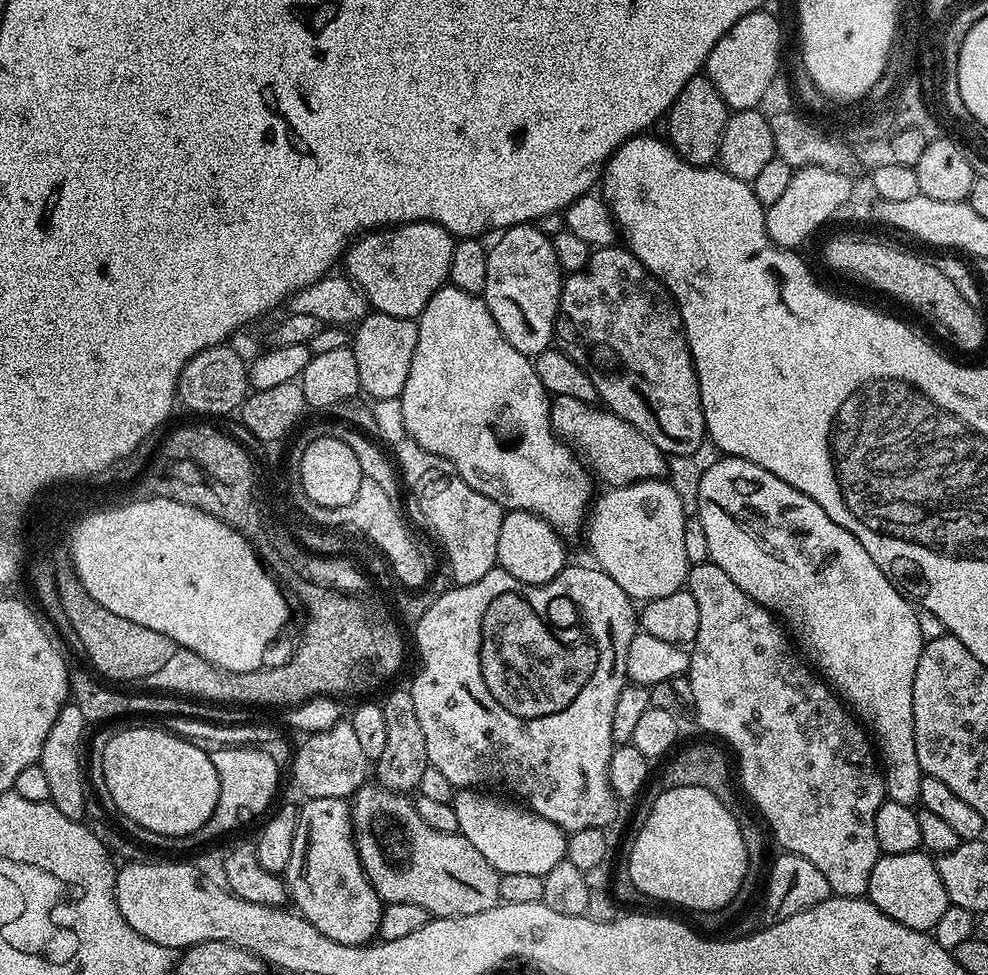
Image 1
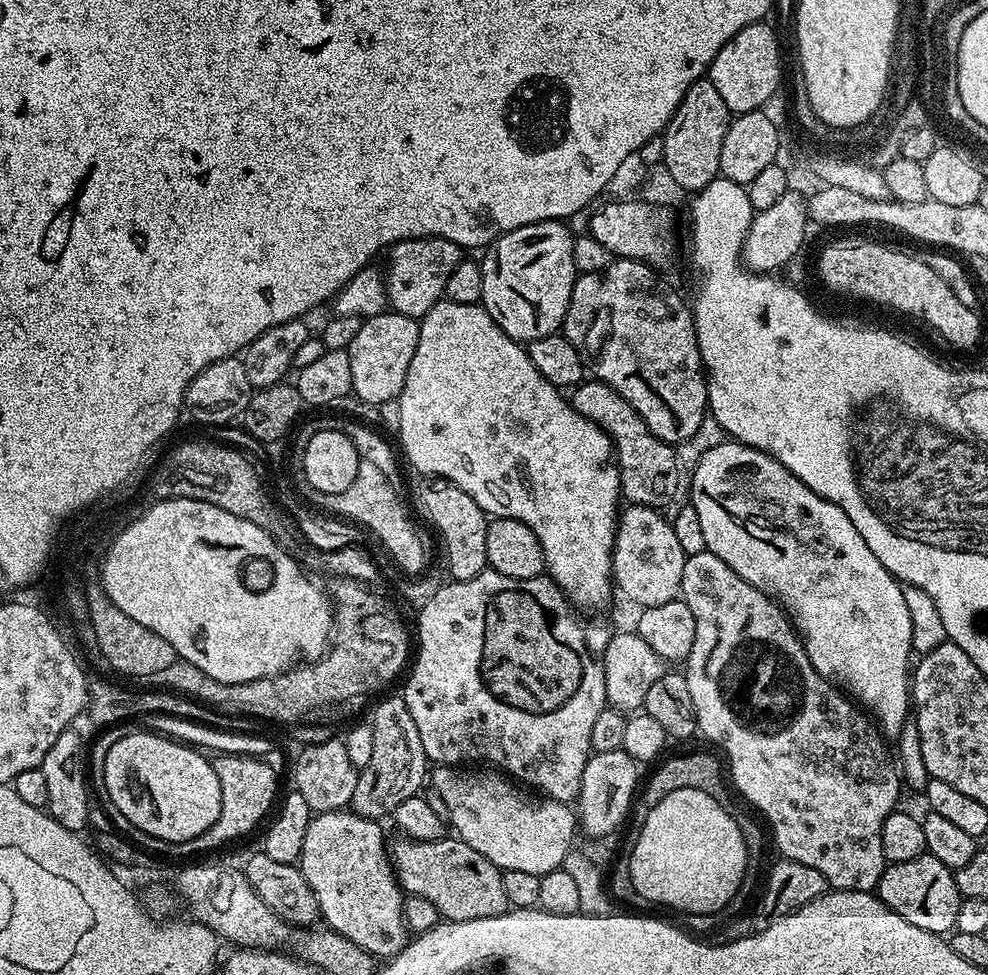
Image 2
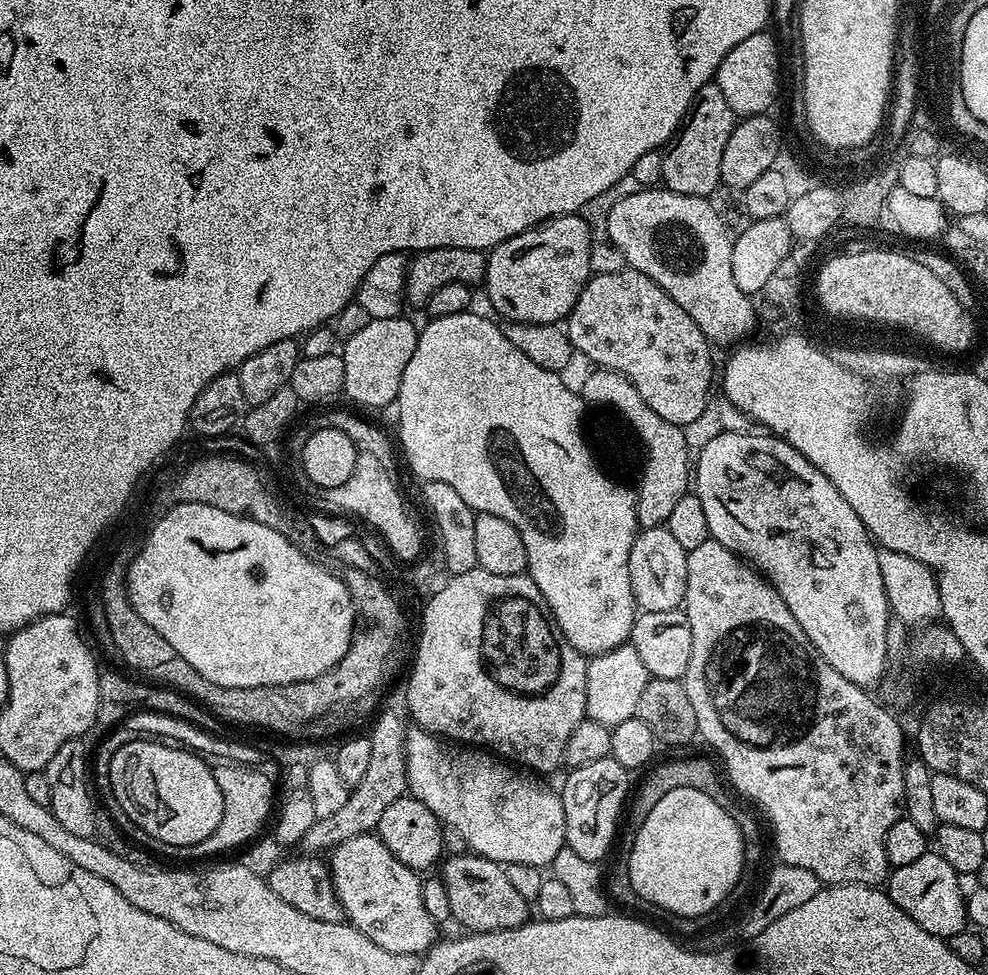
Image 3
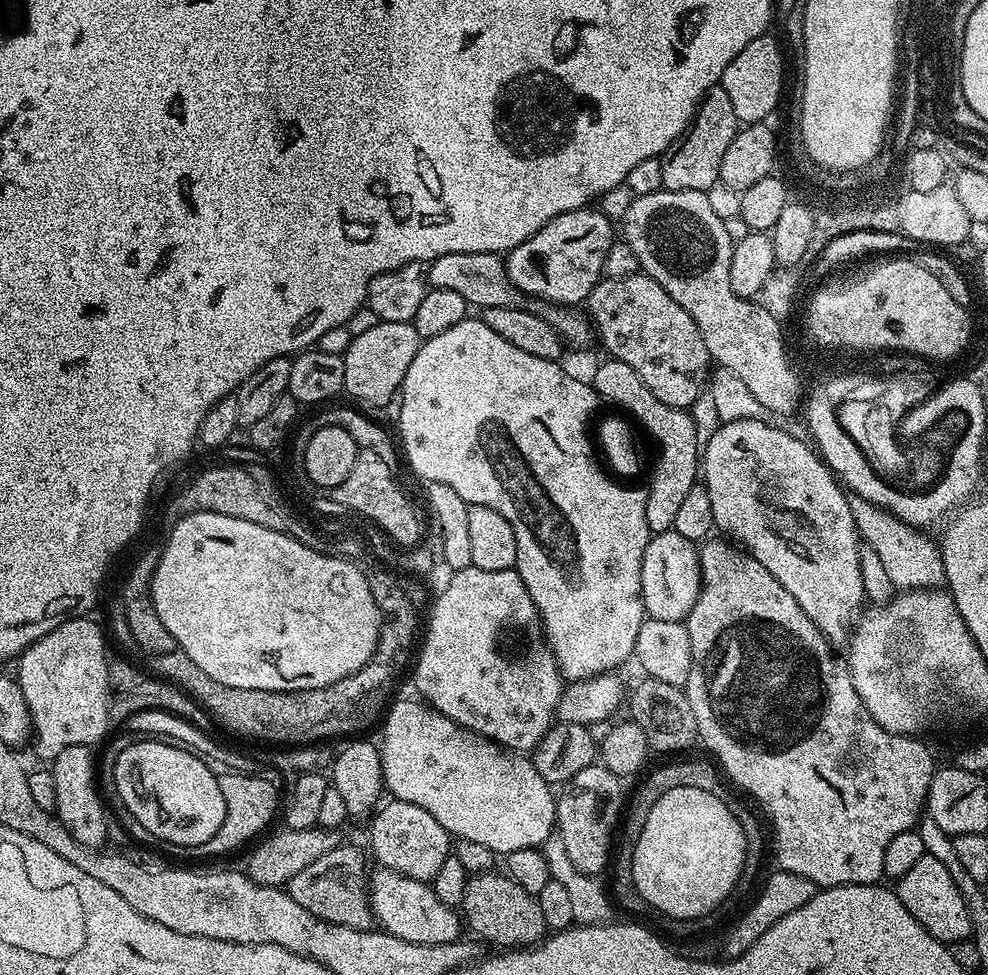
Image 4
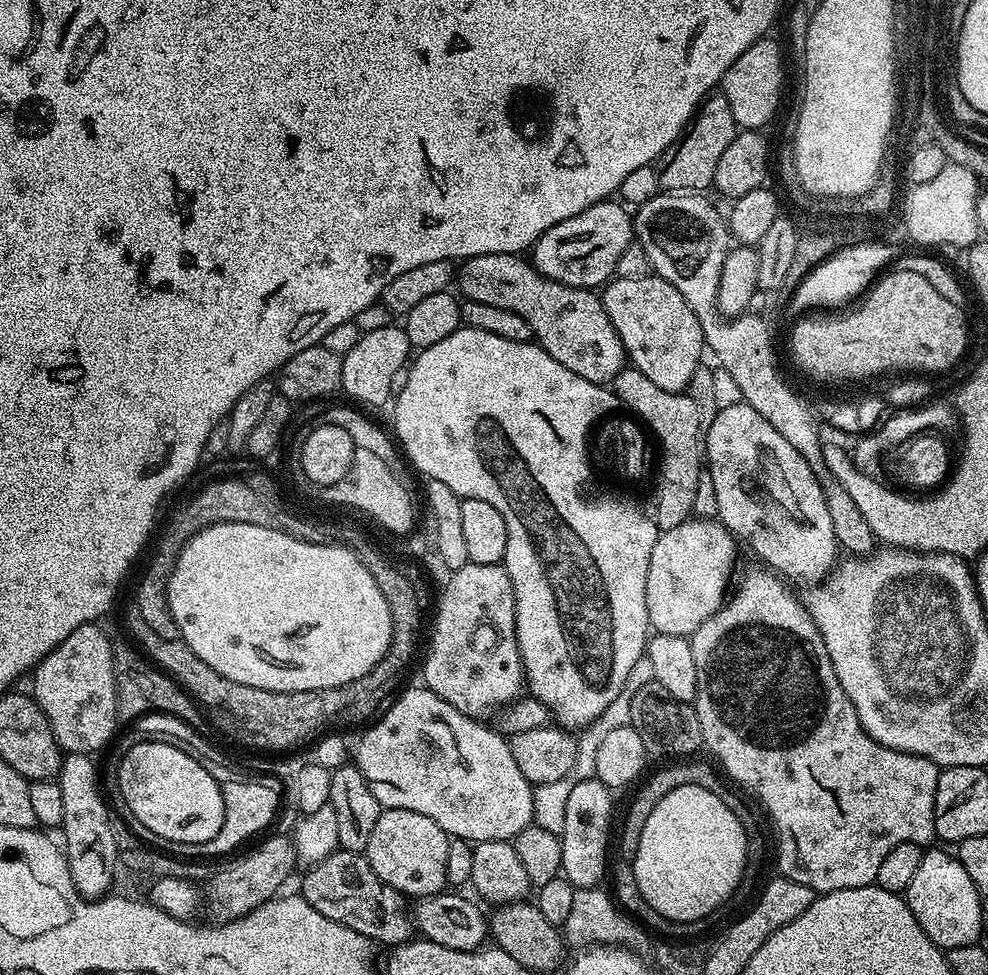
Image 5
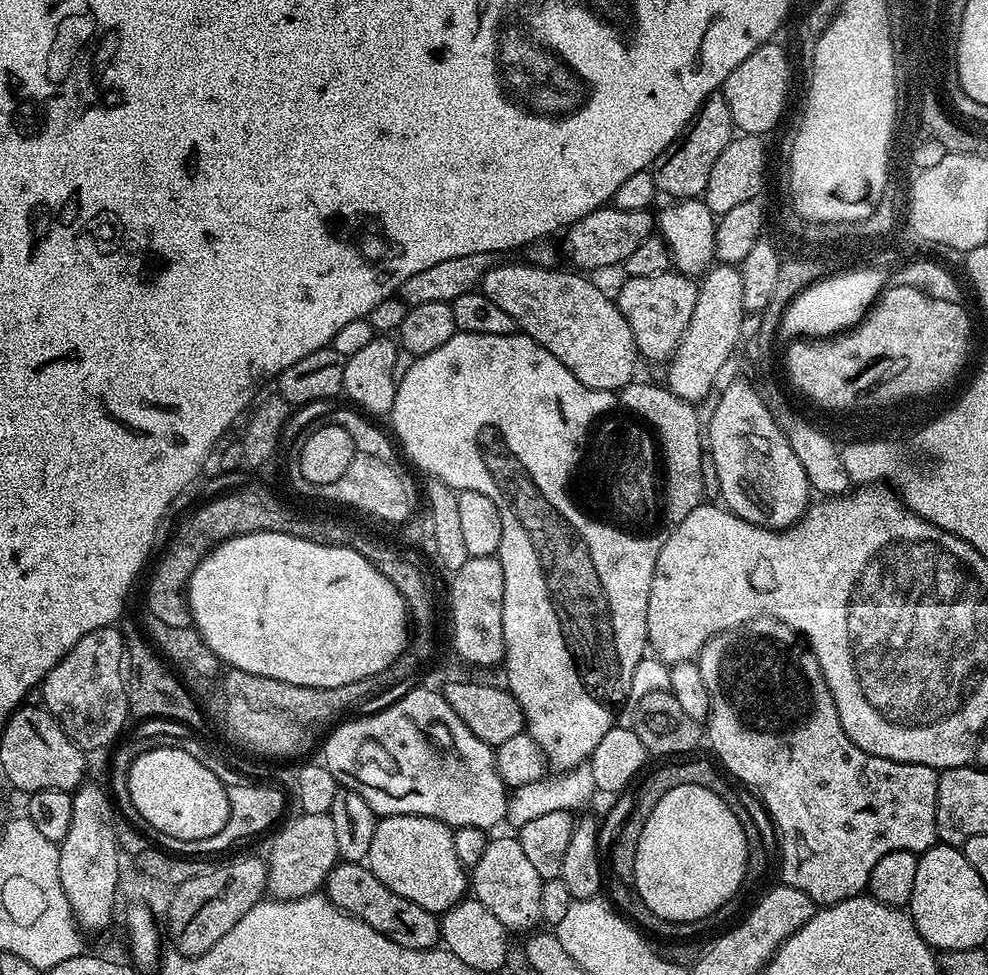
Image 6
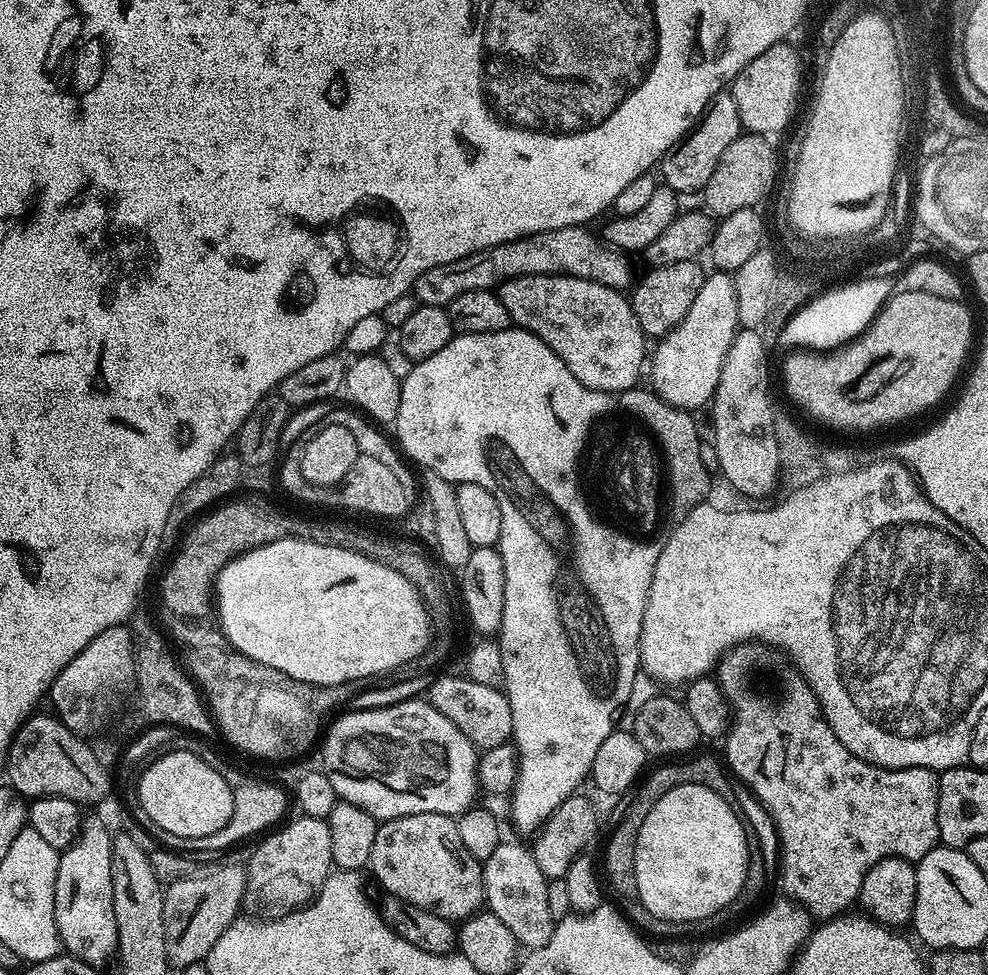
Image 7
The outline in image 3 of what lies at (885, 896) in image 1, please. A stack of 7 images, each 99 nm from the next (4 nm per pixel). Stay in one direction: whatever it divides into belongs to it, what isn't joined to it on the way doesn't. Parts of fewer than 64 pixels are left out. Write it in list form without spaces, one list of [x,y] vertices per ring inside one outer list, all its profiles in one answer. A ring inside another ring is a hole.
[[[930,850],[922,854],[915,862],[910,862],[907,866],[898,866],[889,871],[886,881],[886,891],[889,898],[894,902],[894,906],[901,908],[922,930],[941,938],[947,938],[965,931],[969,923],[967,906],[965,904],[965,889],[960,889],[962,878],[942,858],[939,852]]]

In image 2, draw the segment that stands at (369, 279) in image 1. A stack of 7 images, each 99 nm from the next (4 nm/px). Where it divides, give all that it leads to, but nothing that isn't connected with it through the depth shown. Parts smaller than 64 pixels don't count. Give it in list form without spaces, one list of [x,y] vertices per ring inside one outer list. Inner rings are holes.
[[[413,236],[410,240],[399,240],[392,245],[387,249],[386,256],[386,283],[391,311],[423,318],[444,296],[446,282],[454,266],[458,266],[462,250],[441,236]]]

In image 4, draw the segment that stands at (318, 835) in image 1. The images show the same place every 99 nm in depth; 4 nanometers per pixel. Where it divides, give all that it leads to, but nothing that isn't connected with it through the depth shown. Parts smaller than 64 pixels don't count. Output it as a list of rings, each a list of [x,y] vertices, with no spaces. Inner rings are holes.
[[[377,867],[375,871],[366,884],[366,899],[375,923],[383,931],[415,944],[445,944],[461,939],[461,913],[446,906],[446,902],[434,894],[431,883],[406,878],[389,868]]]

